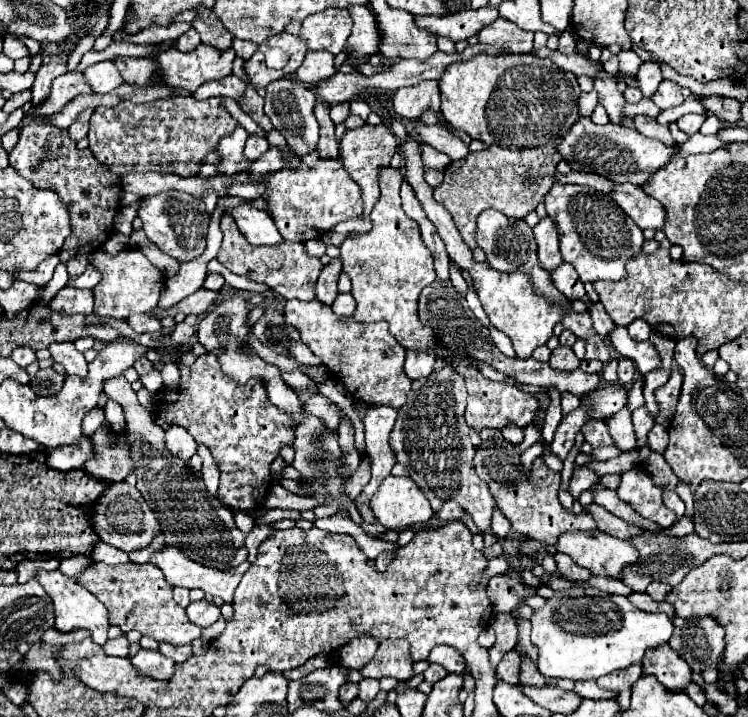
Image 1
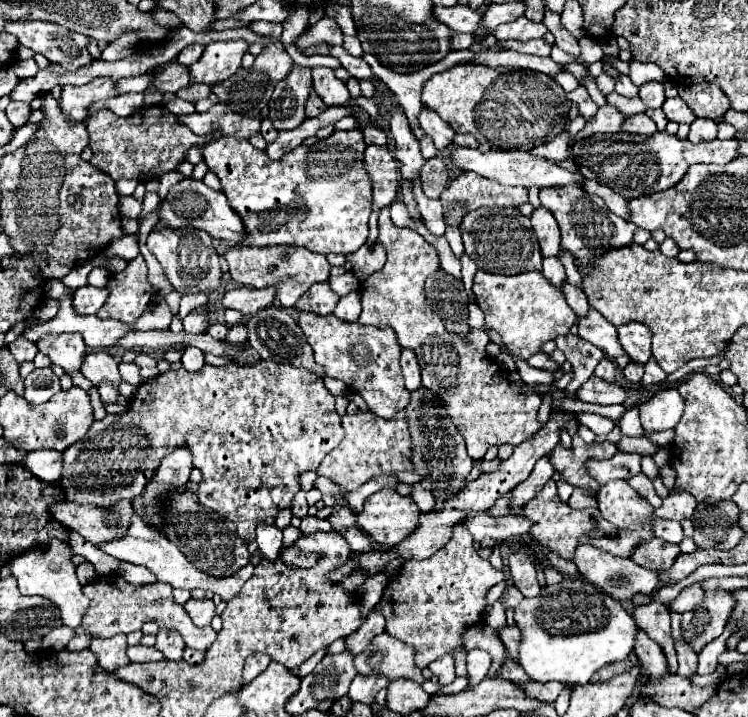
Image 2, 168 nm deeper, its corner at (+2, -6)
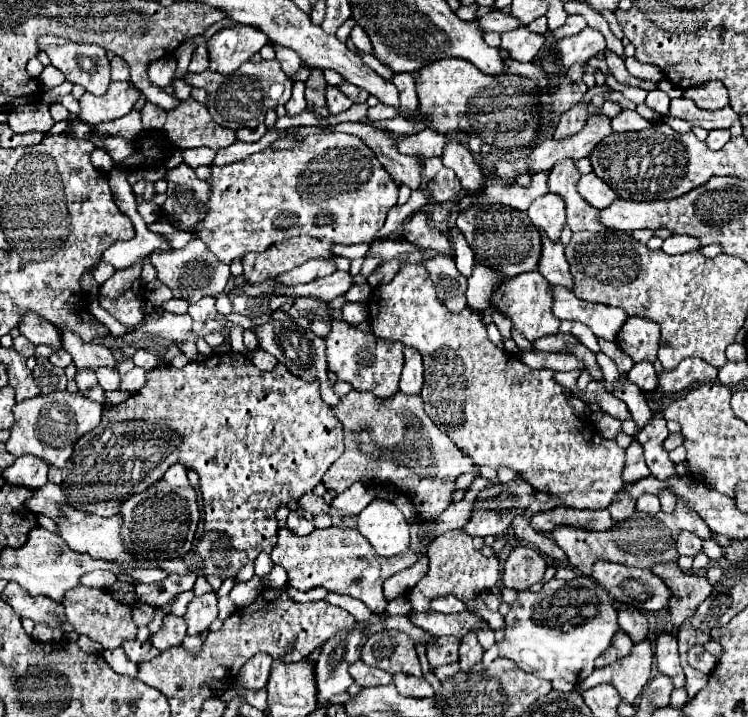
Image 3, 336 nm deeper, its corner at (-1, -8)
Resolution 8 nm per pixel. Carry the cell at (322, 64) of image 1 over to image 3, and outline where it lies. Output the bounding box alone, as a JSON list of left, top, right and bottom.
[325,85,353,115]

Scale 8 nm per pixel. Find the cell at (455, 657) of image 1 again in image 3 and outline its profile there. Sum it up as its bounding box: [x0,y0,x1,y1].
[427,637,459,669]

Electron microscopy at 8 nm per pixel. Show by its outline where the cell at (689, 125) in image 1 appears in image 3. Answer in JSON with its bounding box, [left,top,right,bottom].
[707,129,731,151]

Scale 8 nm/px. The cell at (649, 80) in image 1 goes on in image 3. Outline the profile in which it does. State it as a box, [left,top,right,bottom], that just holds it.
[645,89,669,115]

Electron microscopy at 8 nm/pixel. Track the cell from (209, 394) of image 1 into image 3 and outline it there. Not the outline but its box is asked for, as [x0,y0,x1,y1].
[49,353,341,561]

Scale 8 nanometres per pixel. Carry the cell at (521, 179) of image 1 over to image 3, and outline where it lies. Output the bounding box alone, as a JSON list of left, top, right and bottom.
[553,101,589,139]

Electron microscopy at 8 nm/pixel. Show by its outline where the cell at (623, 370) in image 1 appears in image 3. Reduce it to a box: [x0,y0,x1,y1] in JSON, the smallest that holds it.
[629,363,657,391]

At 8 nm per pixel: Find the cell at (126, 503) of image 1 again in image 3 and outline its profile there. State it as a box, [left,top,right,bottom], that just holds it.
[25,483,65,521]

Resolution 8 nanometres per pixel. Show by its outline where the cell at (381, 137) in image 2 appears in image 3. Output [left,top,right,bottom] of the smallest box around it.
[393,129,445,157]

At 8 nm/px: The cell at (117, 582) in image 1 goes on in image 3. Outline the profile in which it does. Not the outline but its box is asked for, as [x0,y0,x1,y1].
[63,585,137,649]

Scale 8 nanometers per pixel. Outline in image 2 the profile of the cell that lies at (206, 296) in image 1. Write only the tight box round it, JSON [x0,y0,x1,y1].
[208,287,276,317]

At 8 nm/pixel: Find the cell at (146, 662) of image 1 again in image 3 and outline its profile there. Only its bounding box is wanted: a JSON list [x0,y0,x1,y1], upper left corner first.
[123,641,161,663]

